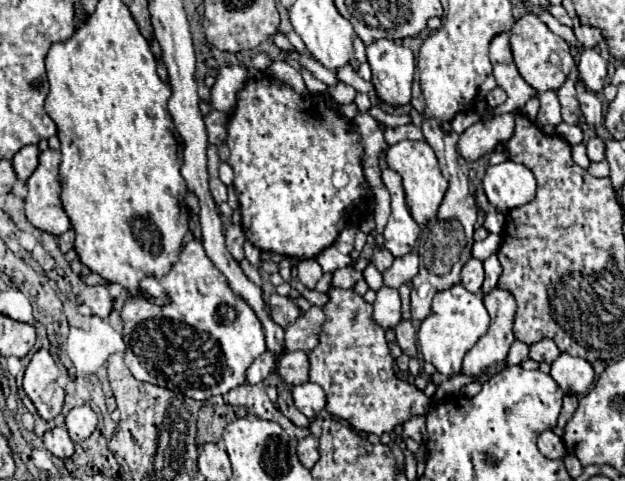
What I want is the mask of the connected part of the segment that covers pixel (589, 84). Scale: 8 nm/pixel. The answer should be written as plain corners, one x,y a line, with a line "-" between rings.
584,48
578,62
578,74
588,90
600,92
606,84
606,74
608,74
604,58
594,48

